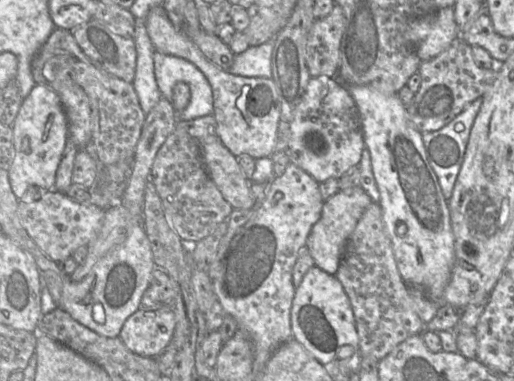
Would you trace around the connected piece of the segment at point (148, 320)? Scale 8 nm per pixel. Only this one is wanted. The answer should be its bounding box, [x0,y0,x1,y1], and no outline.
[118,307,175,358]

